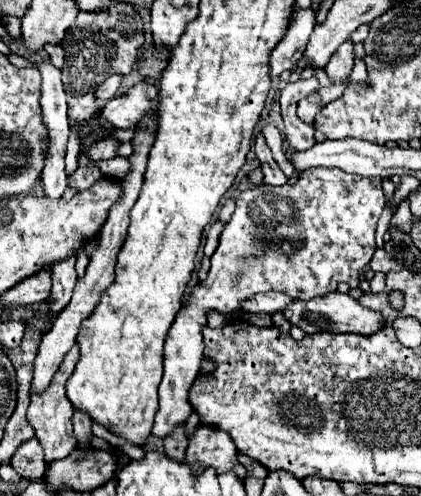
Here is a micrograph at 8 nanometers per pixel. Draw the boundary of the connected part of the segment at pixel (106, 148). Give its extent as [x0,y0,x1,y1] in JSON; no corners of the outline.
[90,138,120,160]

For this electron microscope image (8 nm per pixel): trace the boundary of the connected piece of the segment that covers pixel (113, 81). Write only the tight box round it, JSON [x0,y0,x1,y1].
[96,76,122,102]

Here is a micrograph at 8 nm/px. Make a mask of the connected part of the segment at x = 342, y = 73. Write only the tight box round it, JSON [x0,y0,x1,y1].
[324,38,356,84]

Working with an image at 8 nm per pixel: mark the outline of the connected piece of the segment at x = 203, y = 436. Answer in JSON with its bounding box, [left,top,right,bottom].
[186,424,246,480]

